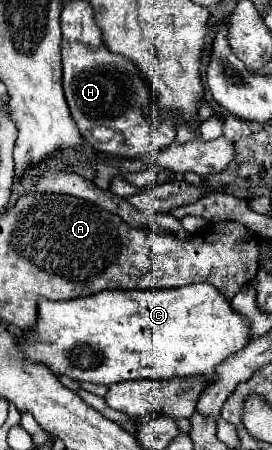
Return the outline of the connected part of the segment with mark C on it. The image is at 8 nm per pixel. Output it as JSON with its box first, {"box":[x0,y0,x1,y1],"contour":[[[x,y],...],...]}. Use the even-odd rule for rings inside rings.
{"box":[18,283,250,385],"contour":[[[194,283],[186,287],[176,287],[176,289],[162,289],[162,291],[152,291],[152,289],[134,289],[134,291],[100,291],[90,297],[80,297],[80,299],[70,299],[70,301],[50,301],[50,299],[40,299],[38,301],[38,323],[32,331],[24,331],[24,335],[18,339],[26,357],[30,361],[40,361],[50,367],[52,373],[62,373],[68,375],[70,379],[76,381],[92,381],[92,383],[102,383],[102,385],[112,385],[120,381],[130,381],[130,379],[170,379],[170,377],[192,377],[192,375],[214,375],[214,367],[222,363],[228,355],[240,351],[248,341],[250,341],[250,321],[238,313],[232,303],[214,287],[208,283]]]}

